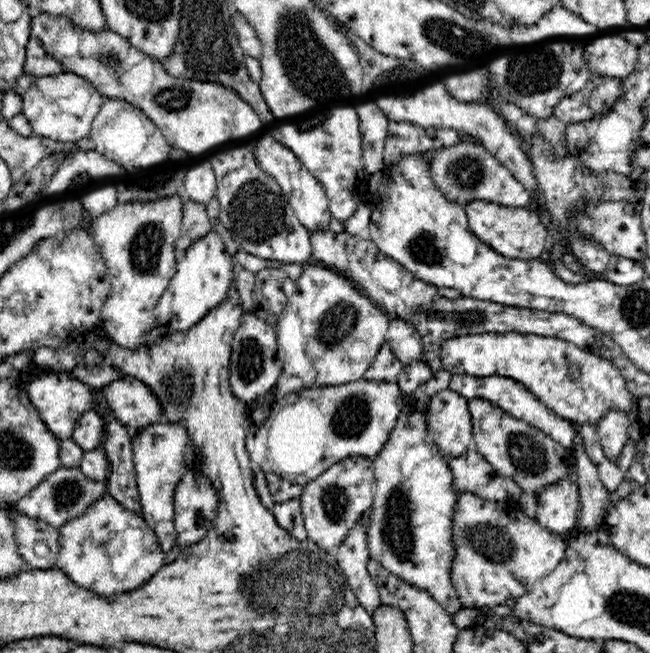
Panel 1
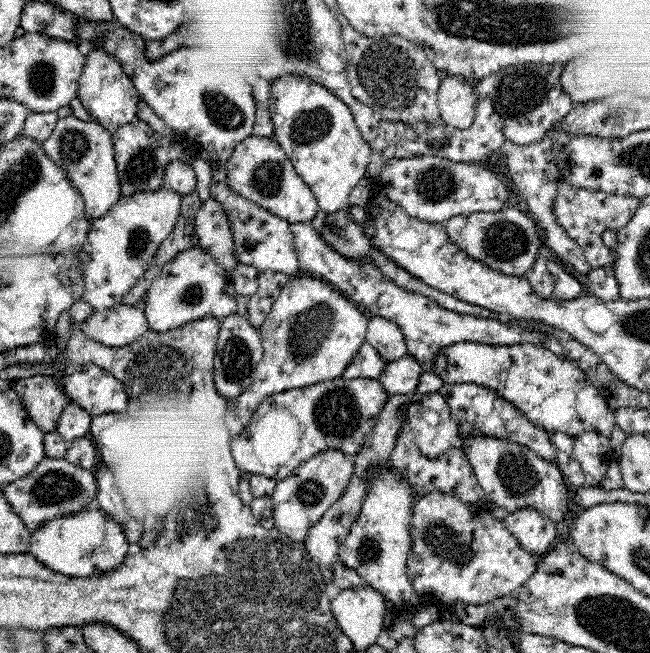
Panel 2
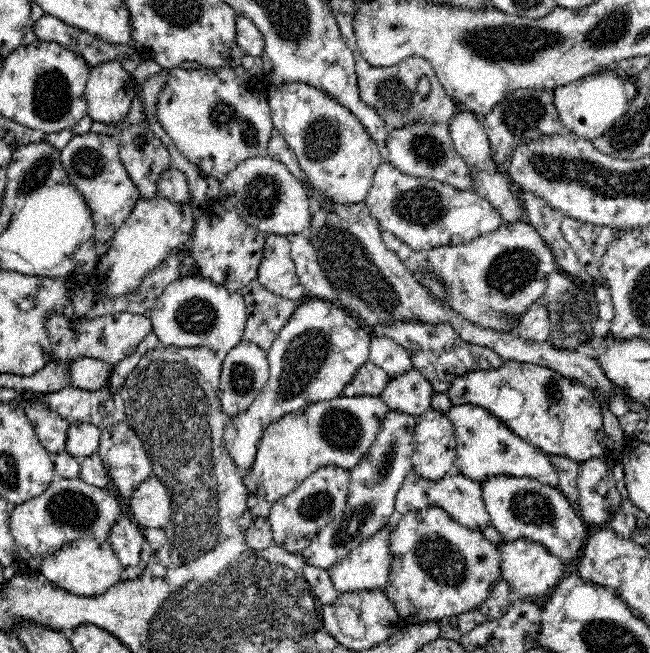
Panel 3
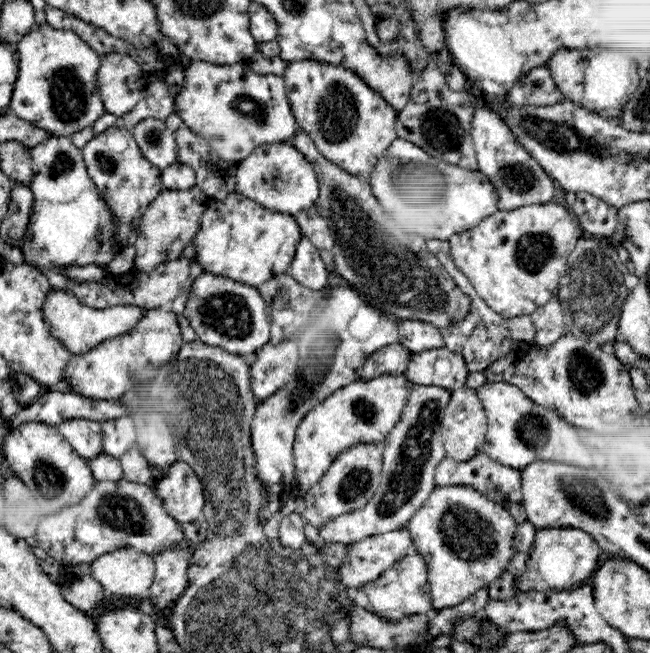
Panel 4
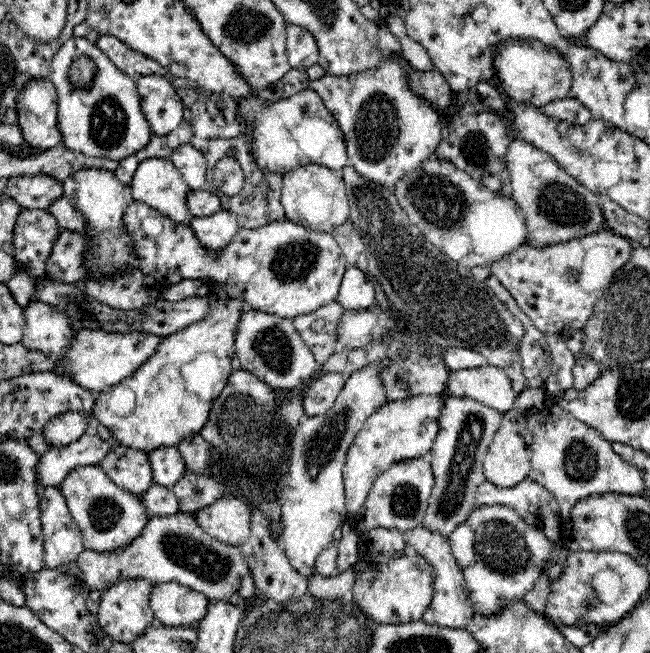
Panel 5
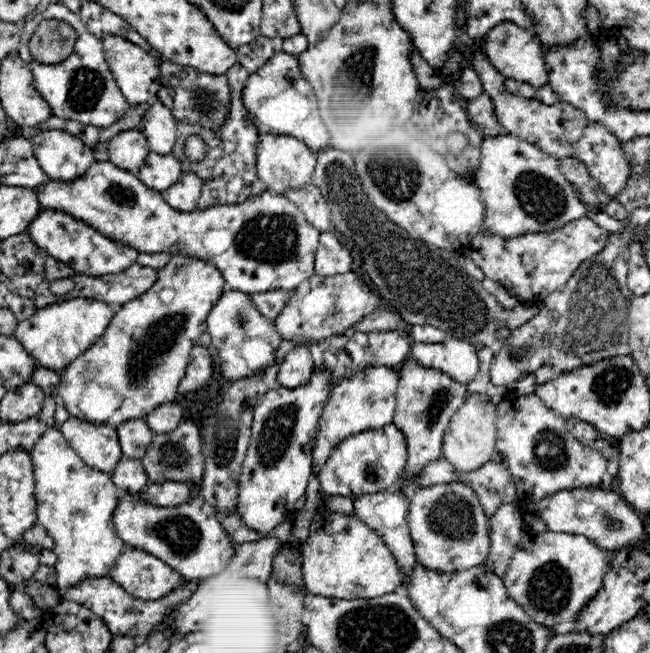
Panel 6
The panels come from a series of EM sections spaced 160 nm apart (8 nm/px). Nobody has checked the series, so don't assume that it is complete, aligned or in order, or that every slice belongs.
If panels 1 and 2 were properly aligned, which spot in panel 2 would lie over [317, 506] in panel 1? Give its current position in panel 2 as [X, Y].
[289, 505]

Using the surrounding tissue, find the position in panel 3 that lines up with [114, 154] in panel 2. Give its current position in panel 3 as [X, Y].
[117, 172]

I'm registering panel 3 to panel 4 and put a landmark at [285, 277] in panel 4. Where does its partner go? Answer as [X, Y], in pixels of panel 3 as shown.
[266, 288]

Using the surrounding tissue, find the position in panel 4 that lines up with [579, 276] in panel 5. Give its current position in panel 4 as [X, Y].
[543, 256]

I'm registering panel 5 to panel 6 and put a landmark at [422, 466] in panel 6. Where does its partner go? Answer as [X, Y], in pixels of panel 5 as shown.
[463, 489]

